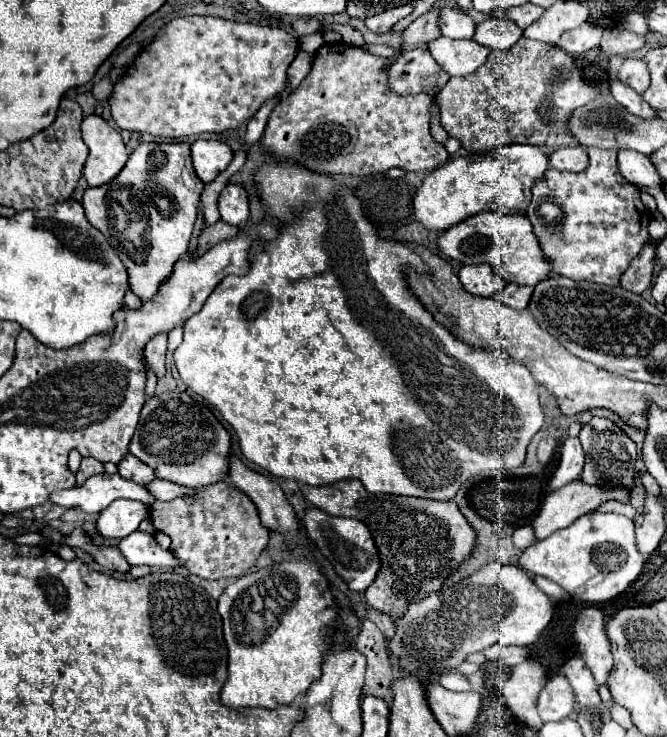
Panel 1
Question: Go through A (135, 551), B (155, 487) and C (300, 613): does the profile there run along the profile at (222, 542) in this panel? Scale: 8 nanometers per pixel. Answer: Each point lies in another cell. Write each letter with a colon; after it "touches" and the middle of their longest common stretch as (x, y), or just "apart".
A: touches (174, 556)
B: touches (175, 497)
C: touches (242, 575)

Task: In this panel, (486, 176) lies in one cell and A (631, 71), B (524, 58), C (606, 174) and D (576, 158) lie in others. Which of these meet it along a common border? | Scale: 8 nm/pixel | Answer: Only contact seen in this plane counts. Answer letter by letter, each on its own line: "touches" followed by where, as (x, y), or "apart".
A: apart
B: touches (511, 145)
C: touches (531, 188)
D: touches (548, 160)

